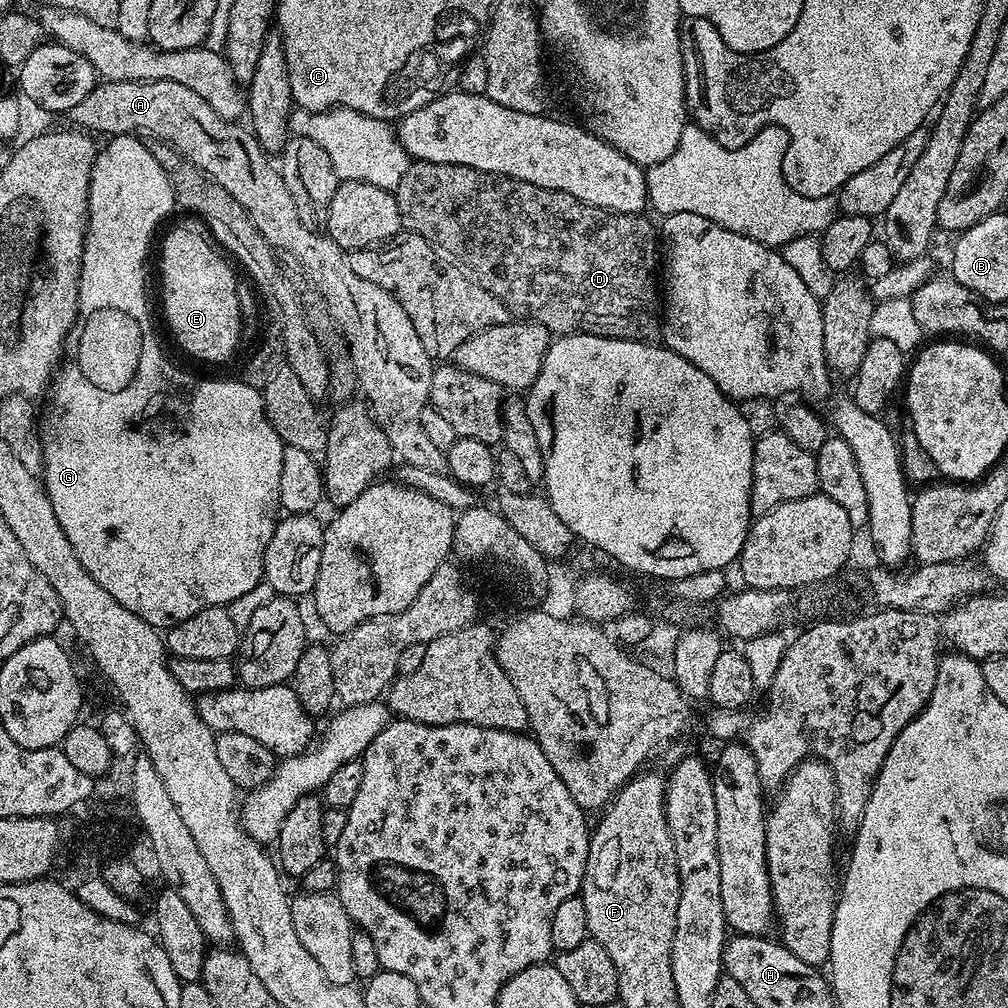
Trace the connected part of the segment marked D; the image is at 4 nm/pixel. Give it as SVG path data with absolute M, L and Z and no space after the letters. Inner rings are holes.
M418 160L409 163L406 174L402 174L402 182L398 182L398 186L394 190L394 195L396 197L396 201L398 202L398 214L400 215L401 225L403 225L407 231L418 234L422 238L426 238L433 244L433 246L439 249L441 253L447 254L453 261L459 262L463 265L463 267L474 277L477 284L480 284L490 294L494 294L494 298L498 298L505 304L505 306L508 307L508 311L513 317L519 318L524 322L531 322L546 326L549 333L559 334L560 336L575 336L577 334L583 334L585 336L608 336L612 340L643 340L645 342L652 342L661 335L662 300L658 295L658 284L656 288L656 268L658 272L658 252L656 256L656 244L658 248L658 232L654 227L654 224L652 228L651 222L646 218L647 215L637 214L635 216L631 216L625 212L611 212L605 208L583 204L582 201L578 198L574 198L570 194L562 194L561 192L555 192L554 190L546 190L542 186L534 186L530 182L522 182L521 180L515 180L509 176L495 176L493 172L474 170L470 166L462 166L461 164L443 164L442 162L426 162L425 160Z

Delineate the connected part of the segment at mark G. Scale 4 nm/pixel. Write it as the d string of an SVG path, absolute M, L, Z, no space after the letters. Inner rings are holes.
M135 135L113 136L107 141L108 149L101 147L96 154L96 165L92 167L90 174L90 190L88 191L88 231L84 233L84 249L82 250L82 262L80 263L80 310L78 313L78 327L74 332L74 342L69 343L66 348L66 359L59 365L54 379L50 385L50 397L52 401L48 404L48 409L43 409L40 425L40 441L42 442L42 454L44 455L44 471L42 473L42 486L50 498L50 506L54 506L54 518L58 518L58 526L66 533L66 538L70 538L70 546L74 546L74 554L78 554L78 562L86 566L90 578L110 594L110 598L115 598L117 602L122 602L126 610L138 614L142 622L146 622L150 627L157 630L167 630L174 627L178 622L186 622L186 618L194 618L198 610L207 608L219 608L234 602L234 598L242 598L242 594L247 594L249 590L254 590L264 580L264 555L266 546L276 529L276 522L281 515L280 495L278 494L278 482L282 479L282 454L286 447L280 435L270 426L266 418L264 409L264 398L261 389L246 386L239 378L232 380L195 380L188 372L183 372L180 368L172 368L170 361L164 357L164 352L160 349L160 344L156 341L156 332L152 329L152 316L148 313L148 296L144 293L144 263L148 260L148 247L152 244L152 235L156 232L156 227L171 214L174 209L172 198L172 183L166 178L166 170L158 166L158 158L154 158L151 147L143 139Z

